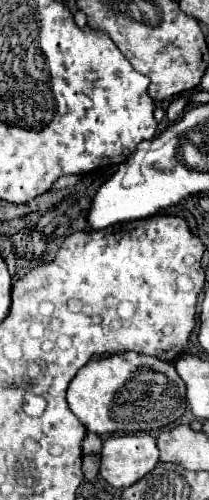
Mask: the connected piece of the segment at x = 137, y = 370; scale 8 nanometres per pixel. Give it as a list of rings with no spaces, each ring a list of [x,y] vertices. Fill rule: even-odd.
[[[136,352],[114,354],[100,360],[90,360],[84,368],[78,370],[74,380],[68,386],[68,406],[74,416],[86,426],[88,432],[98,436],[104,434],[136,434],[136,432],[160,432],[164,426],[176,422],[186,410],[186,388],[182,378],[178,376],[174,364],[162,362],[152,356],[140,356]]]

